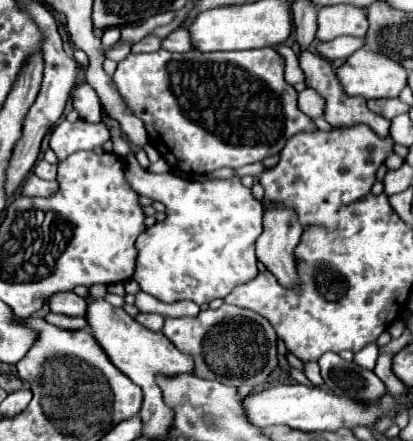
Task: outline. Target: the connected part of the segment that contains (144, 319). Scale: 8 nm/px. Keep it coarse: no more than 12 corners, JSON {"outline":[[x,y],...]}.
{"outline":[[138,313],[134,319],[150,331],[162,331],[164,317]]}

